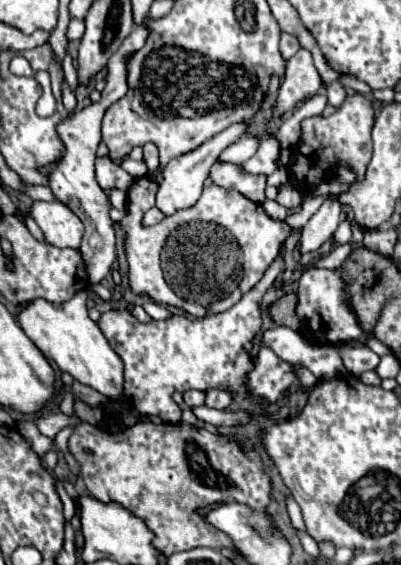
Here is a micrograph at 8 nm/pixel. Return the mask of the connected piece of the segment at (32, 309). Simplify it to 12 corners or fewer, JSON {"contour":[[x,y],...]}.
{"contour":[[88,293],[16,315],[60,371],[122,395],[122,361],[88,317]]}

